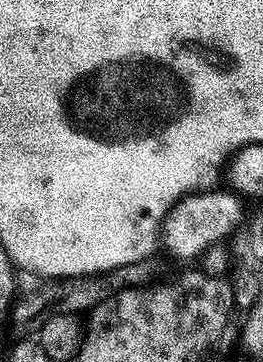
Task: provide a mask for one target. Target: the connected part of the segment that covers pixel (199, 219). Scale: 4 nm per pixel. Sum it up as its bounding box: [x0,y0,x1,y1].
[160,189,246,260]

